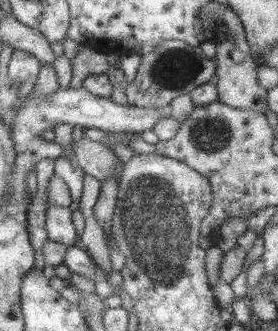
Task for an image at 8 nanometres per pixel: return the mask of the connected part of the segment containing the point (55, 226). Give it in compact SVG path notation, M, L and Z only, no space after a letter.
M50 206L47 212L48 239L61 242L67 247L77 244L77 230L73 224L73 212L65 206Z

